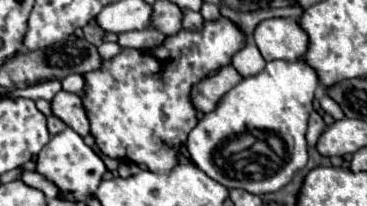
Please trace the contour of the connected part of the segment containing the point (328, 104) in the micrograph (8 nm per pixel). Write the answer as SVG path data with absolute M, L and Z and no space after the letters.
M324 96L322 100L320 100L320 106L324 108L324 112L328 112L328 114L332 114L336 120L340 120L340 118L344 118L344 114L342 114L342 110L340 110L340 106L330 98L330 96Z

